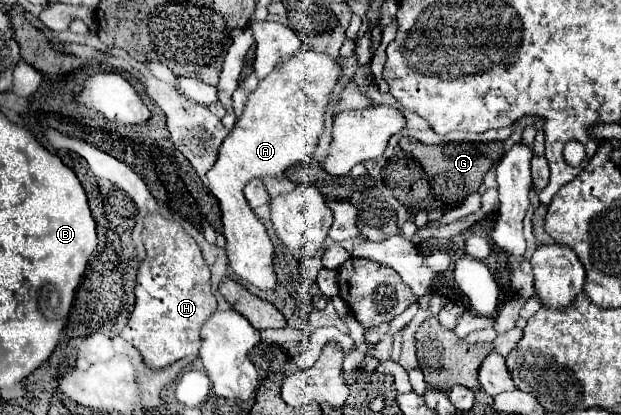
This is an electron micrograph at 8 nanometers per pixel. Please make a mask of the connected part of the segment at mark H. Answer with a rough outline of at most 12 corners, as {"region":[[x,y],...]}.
{"region":[[149,214],[121,336],[153,368],[197,356],[215,312],[209,268]]}

